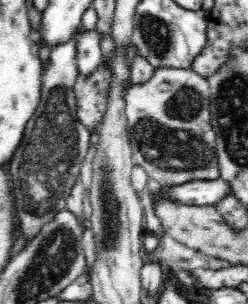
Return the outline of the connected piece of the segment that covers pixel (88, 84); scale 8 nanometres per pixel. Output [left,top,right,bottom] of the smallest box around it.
[74,64,112,133]

